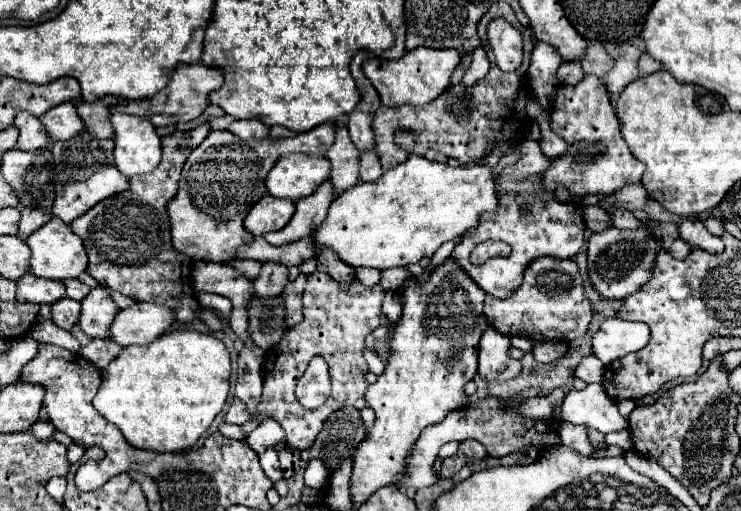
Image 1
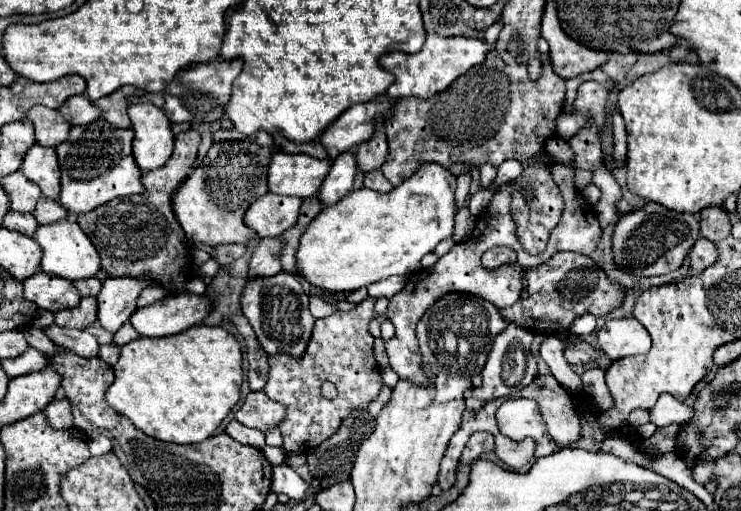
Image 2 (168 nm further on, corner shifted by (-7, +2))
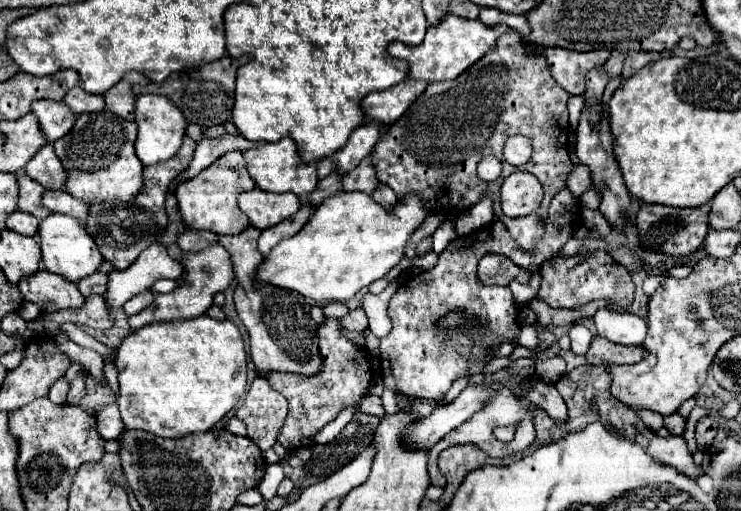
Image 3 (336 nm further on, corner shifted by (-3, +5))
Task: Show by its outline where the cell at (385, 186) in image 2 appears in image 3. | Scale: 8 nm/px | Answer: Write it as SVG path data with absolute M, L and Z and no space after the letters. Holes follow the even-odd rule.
M378 184L378 188L372 192L372 198L378 202L378 204L382 204L384 208L390 208L394 202L396 202L396 194L394 194L394 190L390 190L388 188L388 184Z

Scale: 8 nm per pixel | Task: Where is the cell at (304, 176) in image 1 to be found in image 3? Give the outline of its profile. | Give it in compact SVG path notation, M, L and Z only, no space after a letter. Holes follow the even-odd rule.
M282 138L280 142L274 142L274 144L262 144L258 148L244 152L244 156L248 160L248 172L260 190L292 192L300 198L306 198L310 192L314 192L318 184L316 162L304 162L292 138Z

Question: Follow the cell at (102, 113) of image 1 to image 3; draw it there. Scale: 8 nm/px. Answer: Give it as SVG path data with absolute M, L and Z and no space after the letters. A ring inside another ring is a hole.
M120 80L114 88L106 90L102 94L104 102L106 102L106 110L110 110L112 114L124 118L124 120L134 120L134 92L132 92L132 84L126 80Z

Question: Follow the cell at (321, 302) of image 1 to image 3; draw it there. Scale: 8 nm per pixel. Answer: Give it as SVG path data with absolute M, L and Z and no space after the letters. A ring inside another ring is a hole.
M326 318L318 328L318 344L322 356L322 370L312 376L300 376L292 372L268 372L268 384L288 400L288 418L278 434L278 442L286 450L298 450L304 440L314 438L328 422L332 422L340 410L356 400L362 400L372 386L370 352L346 338L340 320Z

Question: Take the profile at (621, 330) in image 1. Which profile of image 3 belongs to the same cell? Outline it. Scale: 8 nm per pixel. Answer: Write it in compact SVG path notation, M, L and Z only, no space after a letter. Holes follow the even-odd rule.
M598 308L594 322L598 334L614 344L640 346L646 338L646 322L630 312L610 312L608 308Z

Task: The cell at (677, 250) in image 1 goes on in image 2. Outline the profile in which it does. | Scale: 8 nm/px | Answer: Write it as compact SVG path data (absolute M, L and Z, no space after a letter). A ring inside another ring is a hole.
M700 237L696 241L696 245L690 251L690 269L688 272L680 276L676 281L682 281L693 275L698 275L698 271L704 271L706 267L710 267L714 261L718 259L718 249L714 243L710 243L708 239Z

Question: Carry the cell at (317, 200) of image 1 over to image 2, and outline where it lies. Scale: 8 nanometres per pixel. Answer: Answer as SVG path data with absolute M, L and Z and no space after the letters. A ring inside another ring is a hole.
M344 151L338 159L334 159L326 181L322 183L322 189L318 191L318 197L320 197L322 205L338 203L352 189L354 177L356 177L354 153Z

